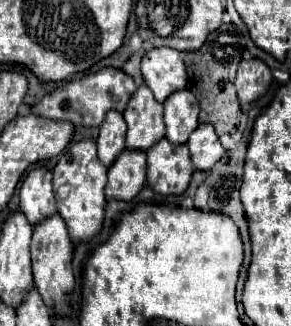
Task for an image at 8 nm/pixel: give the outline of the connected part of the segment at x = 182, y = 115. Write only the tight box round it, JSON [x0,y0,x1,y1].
[165,91,199,145]

